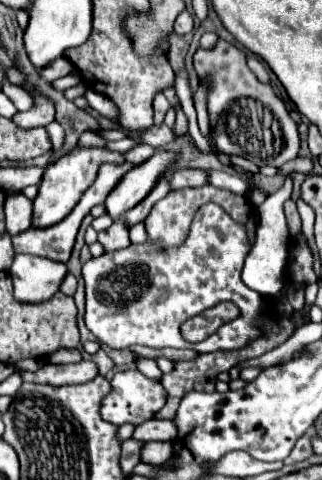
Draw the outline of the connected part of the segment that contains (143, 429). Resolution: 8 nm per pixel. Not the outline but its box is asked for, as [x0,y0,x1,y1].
[134,418,178,442]

